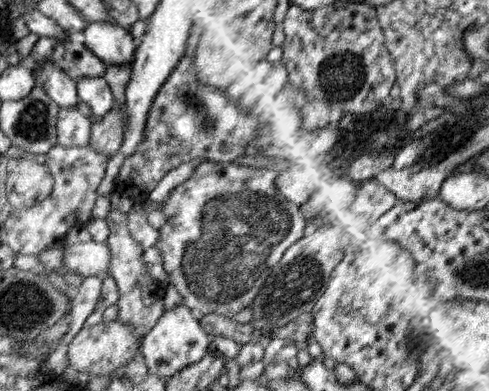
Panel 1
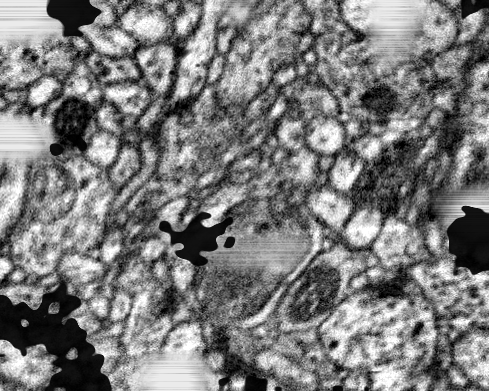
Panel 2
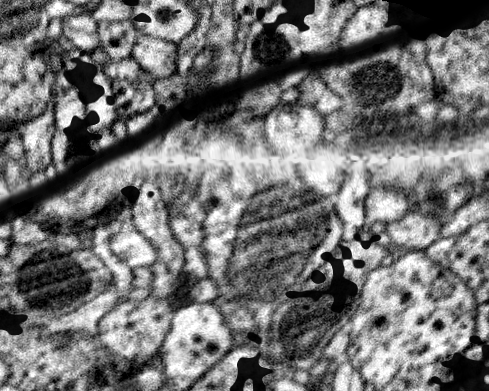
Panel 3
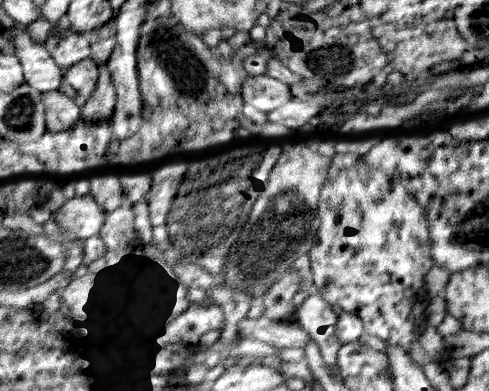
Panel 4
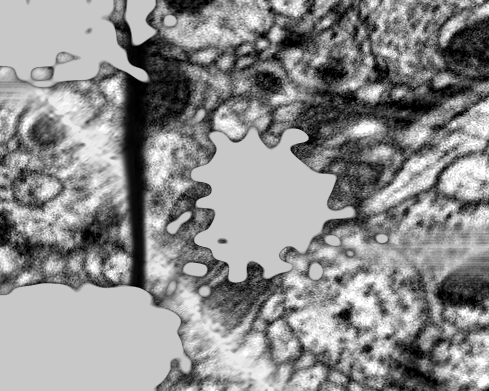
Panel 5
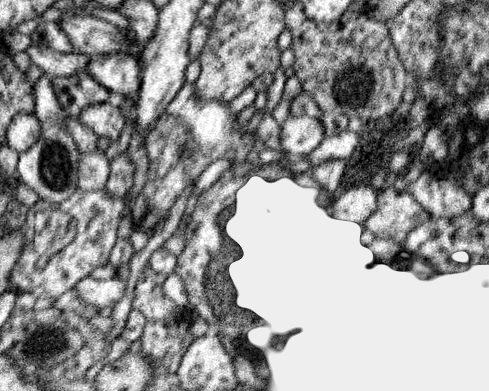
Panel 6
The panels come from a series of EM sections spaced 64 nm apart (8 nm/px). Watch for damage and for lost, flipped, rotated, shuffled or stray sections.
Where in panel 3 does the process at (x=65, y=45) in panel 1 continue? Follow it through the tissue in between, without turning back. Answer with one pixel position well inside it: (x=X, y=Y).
(x=130, y=98)

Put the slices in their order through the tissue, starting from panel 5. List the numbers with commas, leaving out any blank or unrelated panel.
5, 3, 4, 1, 6, 2

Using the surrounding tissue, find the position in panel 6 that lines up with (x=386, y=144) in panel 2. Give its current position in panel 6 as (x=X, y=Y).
(x=366, y=133)

